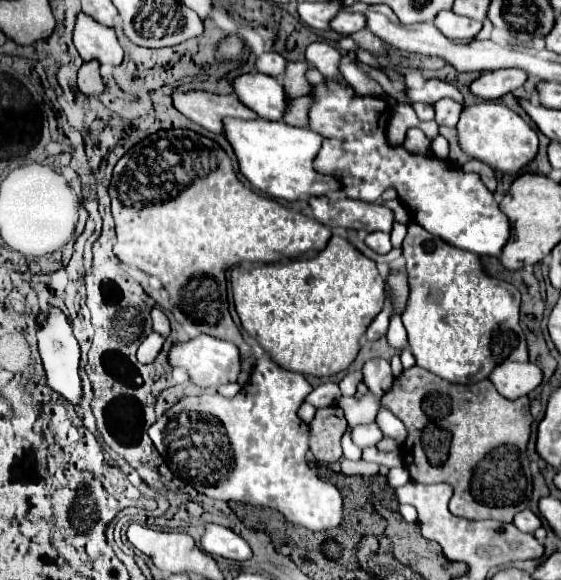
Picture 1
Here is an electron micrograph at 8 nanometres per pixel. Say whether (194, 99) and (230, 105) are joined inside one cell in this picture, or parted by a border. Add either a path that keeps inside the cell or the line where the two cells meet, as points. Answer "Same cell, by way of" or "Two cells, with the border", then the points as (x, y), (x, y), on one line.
Same cell, by way of (212, 107)

